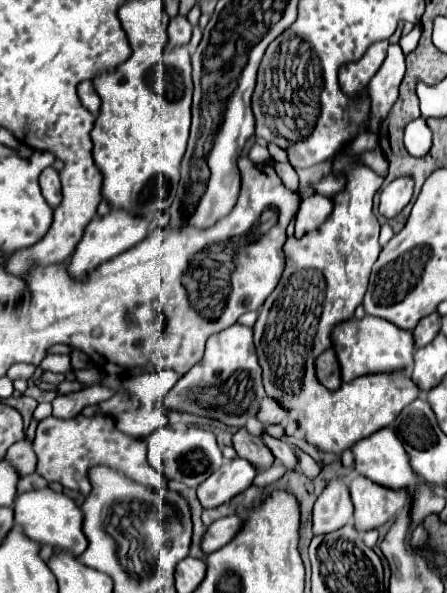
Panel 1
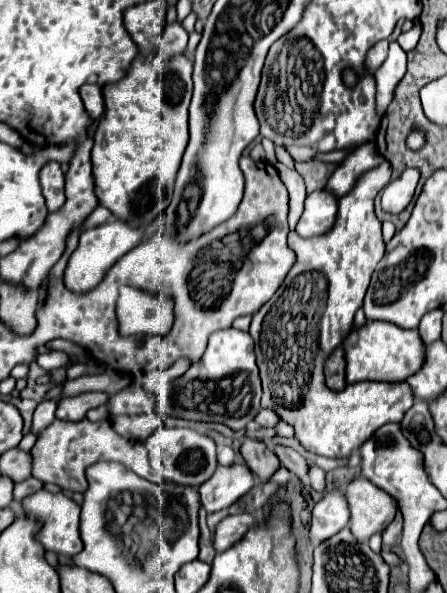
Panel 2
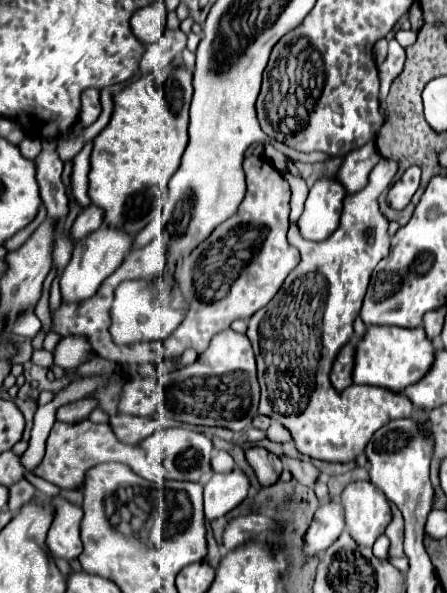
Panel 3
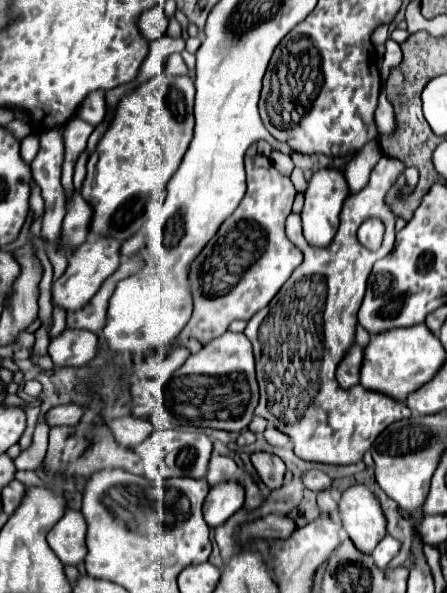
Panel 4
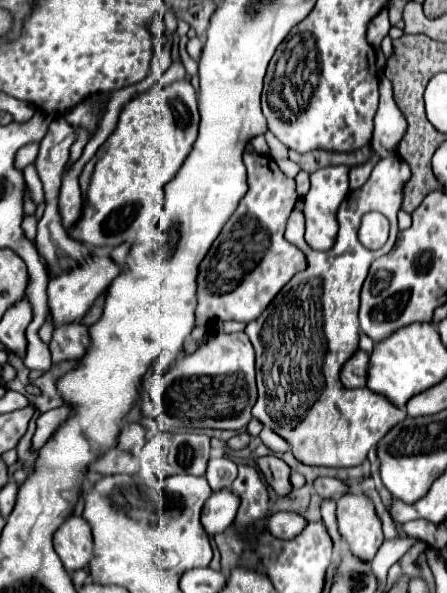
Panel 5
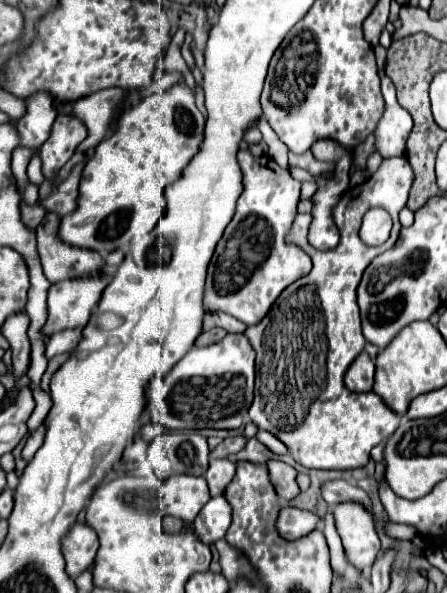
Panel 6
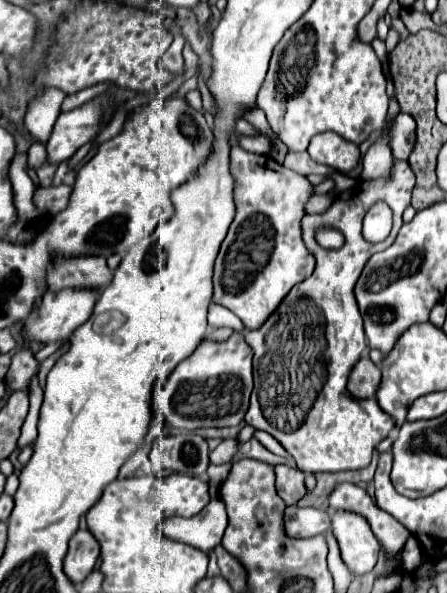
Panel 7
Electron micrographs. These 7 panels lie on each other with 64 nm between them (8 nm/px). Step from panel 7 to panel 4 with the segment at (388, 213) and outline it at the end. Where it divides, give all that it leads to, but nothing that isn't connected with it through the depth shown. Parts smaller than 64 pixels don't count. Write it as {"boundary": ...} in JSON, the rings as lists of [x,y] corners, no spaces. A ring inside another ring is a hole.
{"boundary":[[[366,220],[366,222],[360,226],[358,240],[360,240],[366,248],[378,248],[378,246],[380,246],[380,240],[382,240],[382,232],[384,232],[384,226],[380,224],[380,220]]]}

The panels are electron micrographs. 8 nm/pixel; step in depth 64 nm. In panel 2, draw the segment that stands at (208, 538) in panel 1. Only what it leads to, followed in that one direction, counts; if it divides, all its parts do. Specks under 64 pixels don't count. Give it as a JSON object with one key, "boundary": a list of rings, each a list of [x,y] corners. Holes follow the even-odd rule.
{"boundary":[[[236,514],[236,516],[226,516],[218,526],[212,536],[212,546],[216,552],[228,550],[232,544],[236,544],[252,526],[254,518],[250,514]]]}

